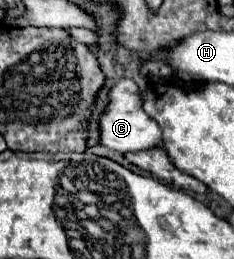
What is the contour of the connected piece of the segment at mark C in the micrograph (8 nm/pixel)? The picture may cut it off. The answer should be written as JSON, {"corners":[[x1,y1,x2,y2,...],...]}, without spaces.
{"corners":[[121,78,109,90,109,104,99,116,99,144,111,150,117,150,121,154,145,150,151,146,161,146,161,128,157,126,155,120,151,120,145,114,143,102,141,102,141,90,135,80]]}

